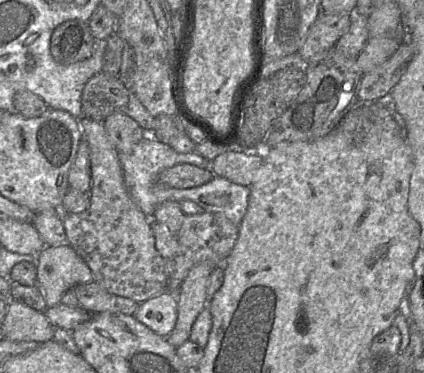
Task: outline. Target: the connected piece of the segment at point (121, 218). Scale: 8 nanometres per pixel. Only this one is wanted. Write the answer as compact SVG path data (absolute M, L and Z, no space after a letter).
M82 116L79 120L84 140L90 150L91 190L89 207L81 213L62 213L67 243L85 261L92 272L93 280L107 292L142 303L169 289L166 261L155 247L151 222L130 197L124 183L119 152L111 142L103 122Z

